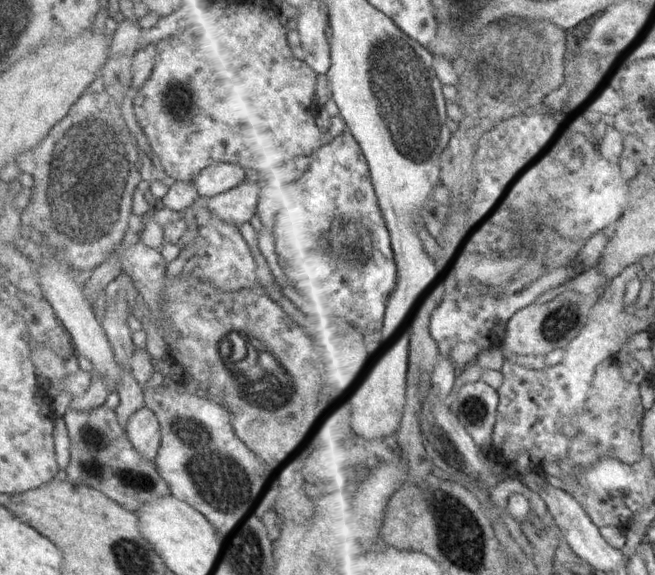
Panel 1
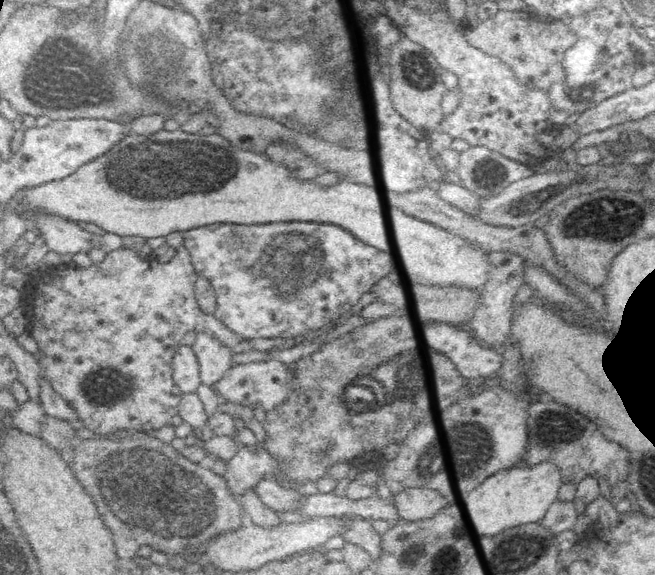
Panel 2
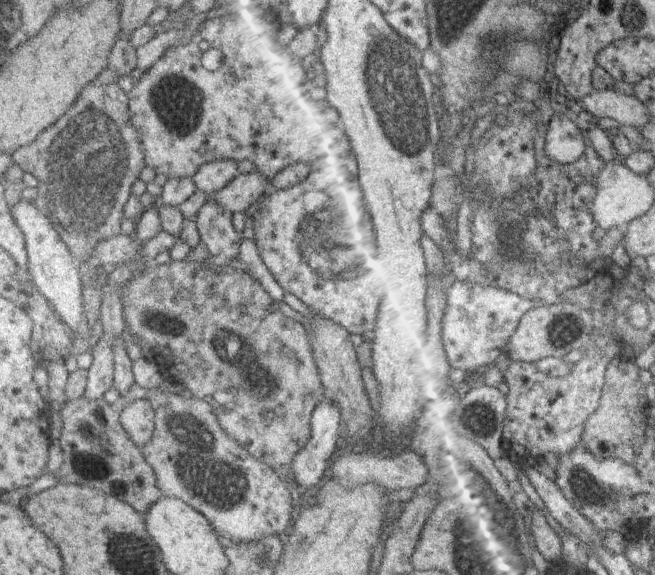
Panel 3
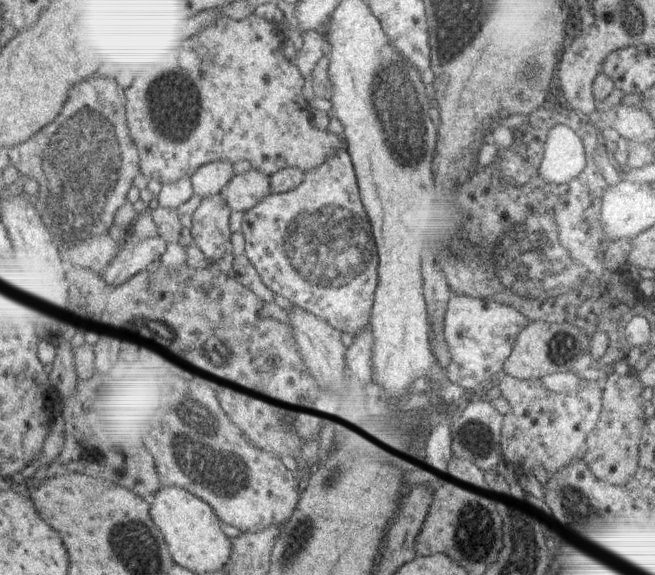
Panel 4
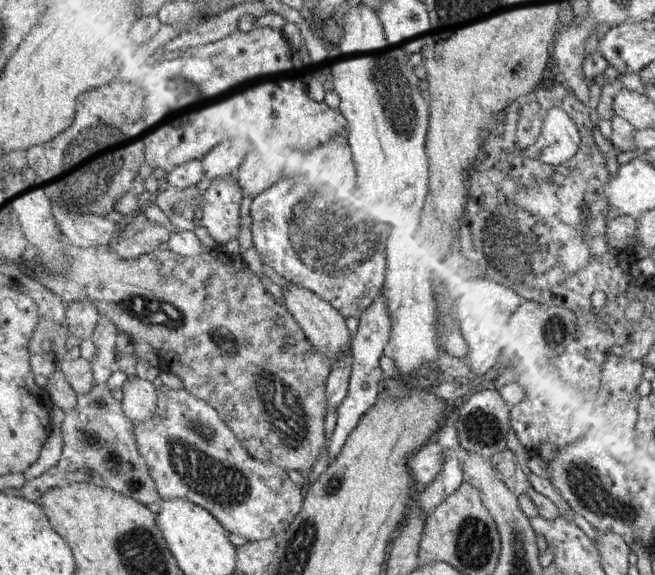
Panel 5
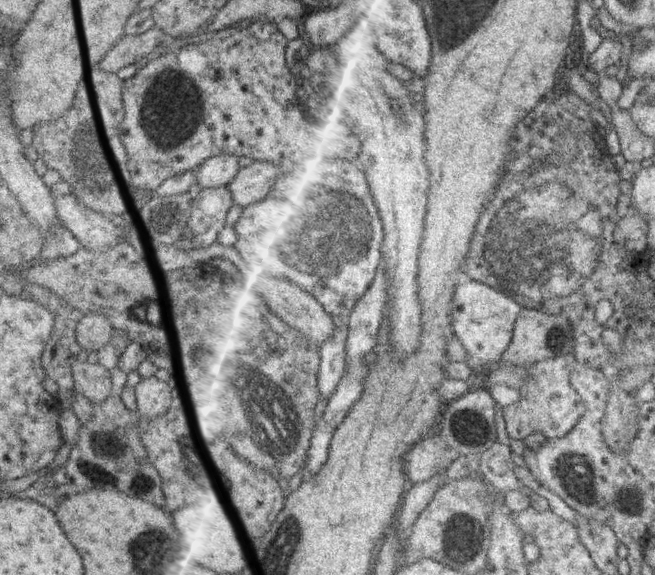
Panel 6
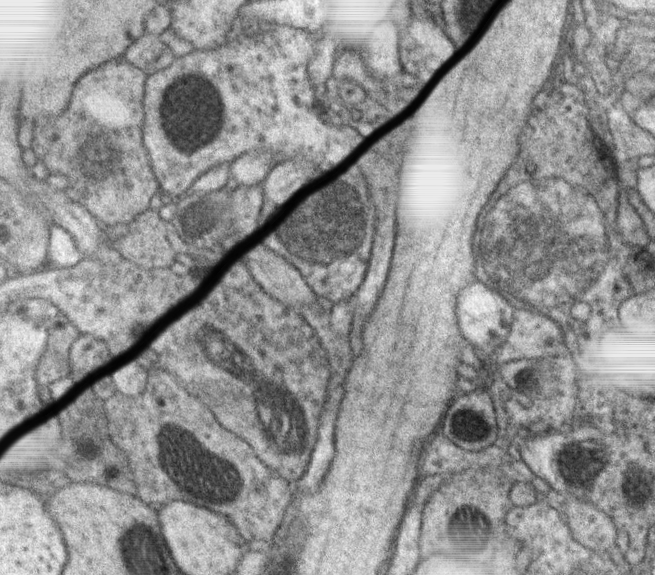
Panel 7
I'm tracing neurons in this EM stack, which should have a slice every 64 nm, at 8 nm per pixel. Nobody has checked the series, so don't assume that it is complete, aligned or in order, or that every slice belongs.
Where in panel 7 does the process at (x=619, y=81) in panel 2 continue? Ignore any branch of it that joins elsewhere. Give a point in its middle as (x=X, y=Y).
(x=630, y=454)

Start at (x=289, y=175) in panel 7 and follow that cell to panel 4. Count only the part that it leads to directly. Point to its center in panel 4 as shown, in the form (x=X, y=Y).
(x=245, y=192)

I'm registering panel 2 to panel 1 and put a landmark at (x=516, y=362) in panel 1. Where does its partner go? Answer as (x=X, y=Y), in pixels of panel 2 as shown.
(x=447, y=121)

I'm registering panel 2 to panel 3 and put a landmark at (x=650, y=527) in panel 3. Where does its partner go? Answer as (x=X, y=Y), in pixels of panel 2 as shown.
(x=642, y=38)

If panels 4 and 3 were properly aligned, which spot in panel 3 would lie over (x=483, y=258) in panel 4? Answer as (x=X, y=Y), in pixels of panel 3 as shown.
(x=485, y=241)

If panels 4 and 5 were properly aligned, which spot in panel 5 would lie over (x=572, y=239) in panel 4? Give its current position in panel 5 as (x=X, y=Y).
(x=570, y=220)

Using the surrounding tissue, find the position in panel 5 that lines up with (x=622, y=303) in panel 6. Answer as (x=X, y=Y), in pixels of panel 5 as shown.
(x=617, y=297)

